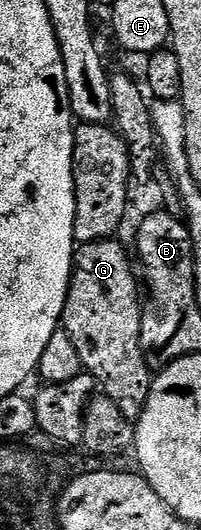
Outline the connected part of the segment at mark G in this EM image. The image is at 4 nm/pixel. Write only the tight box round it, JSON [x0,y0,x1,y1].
[62,238,154,422]

